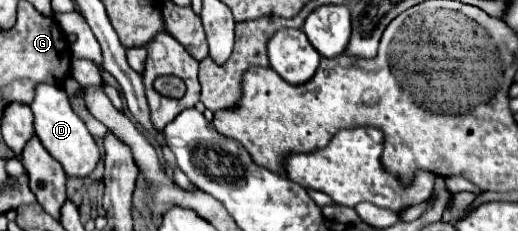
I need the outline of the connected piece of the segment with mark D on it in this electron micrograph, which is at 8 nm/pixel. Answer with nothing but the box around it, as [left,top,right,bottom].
[30,83,100,177]

